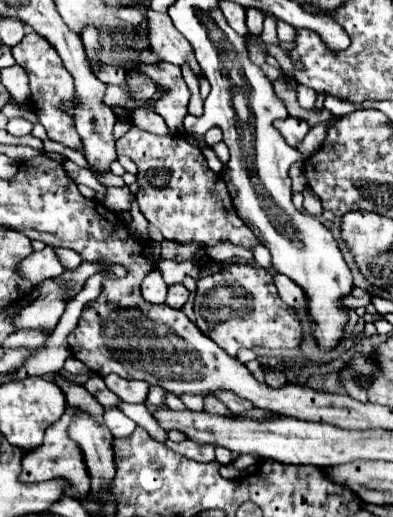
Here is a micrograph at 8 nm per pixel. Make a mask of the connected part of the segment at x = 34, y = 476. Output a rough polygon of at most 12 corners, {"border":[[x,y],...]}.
{"border":[[66,407],[44,443],[24,455],[20,481],[68,481],[66,495],[90,491],[84,453],[68,435]]}

